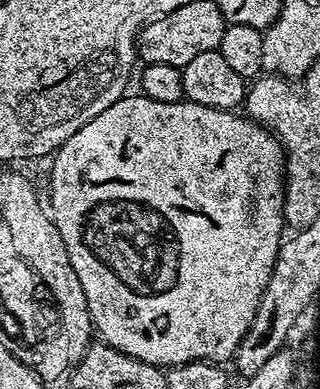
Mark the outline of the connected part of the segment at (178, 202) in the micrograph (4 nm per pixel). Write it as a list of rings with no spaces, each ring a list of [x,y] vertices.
[[[141,94],[130,95],[123,95],[122,99],[108,106],[108,110],[96,114],[96,118],[76,130],[76,134],[72,134],[72,138],[68,138],[53,153],[48,211],[56,230],[60,230],[60,238],[64,238],[72,270],[76,270],[80,278],[80,286],[84,286],[97,335],[105,343],[132,358],[159,366],[177,366],[195,360],[229,361],[250,329],[258,303],[266,292],[268,278],[278,260],[278,250],[284,243],[282,207],[286,197],[286,158],[282,145],[270,129],[234,110],[209,108],[189,102],[156,102]]]

